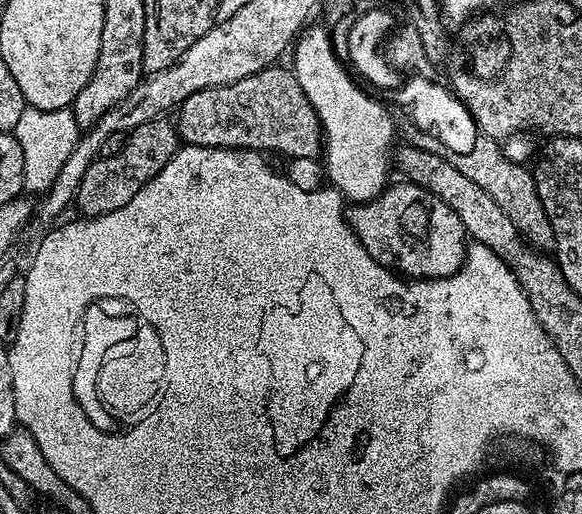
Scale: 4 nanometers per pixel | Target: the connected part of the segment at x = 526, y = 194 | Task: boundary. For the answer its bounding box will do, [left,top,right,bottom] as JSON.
[387,102,554,251]

